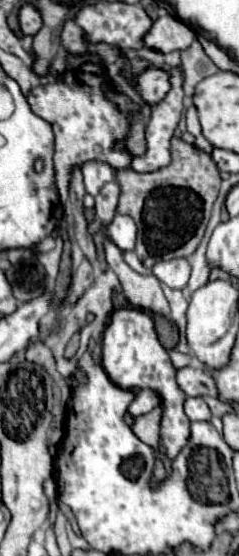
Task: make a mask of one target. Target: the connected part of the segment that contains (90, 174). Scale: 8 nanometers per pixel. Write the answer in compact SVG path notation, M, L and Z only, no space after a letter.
M97 161L85 163L85 165L81 167L81 171L83 171L83 179L85 179L85 189L87 189L87 193L93 195L93 197L99 195L99 191L103 189L105 183L109 183L109 181L115 179L115 171L113 171L109 165L97 163Z

